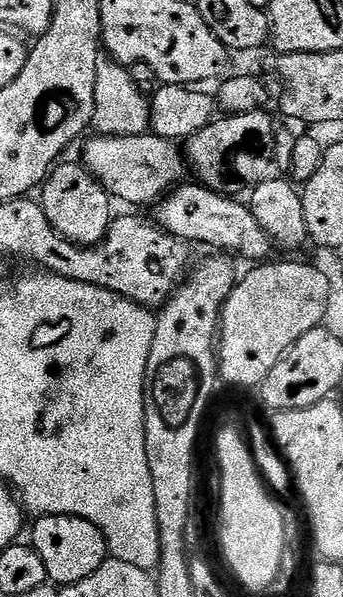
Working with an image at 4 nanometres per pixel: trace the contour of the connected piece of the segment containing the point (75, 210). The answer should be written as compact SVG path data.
M60 161L47 175L47 180L41 187L41 205L45 216L49 216L49 224L53 224L61 236L79 246L95 246L111 227L113 199L107 189L87 171L86 166L78 161L67 161Z

